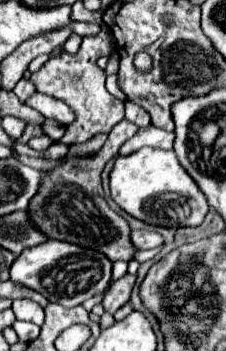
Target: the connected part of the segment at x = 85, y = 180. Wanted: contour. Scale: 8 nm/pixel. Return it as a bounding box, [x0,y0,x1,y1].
[29,120,139,262]

